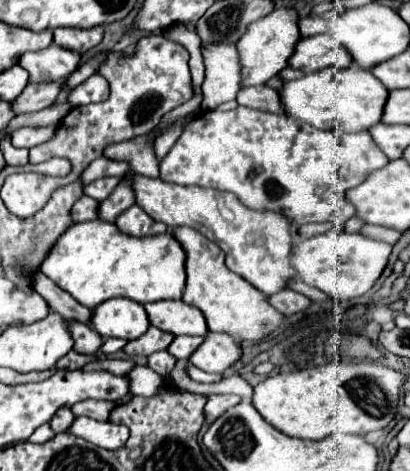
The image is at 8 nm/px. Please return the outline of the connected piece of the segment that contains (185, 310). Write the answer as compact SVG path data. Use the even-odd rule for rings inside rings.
M159 300L145 304L149 322L169 334L205 336L208 332L203 312L183 300Z

